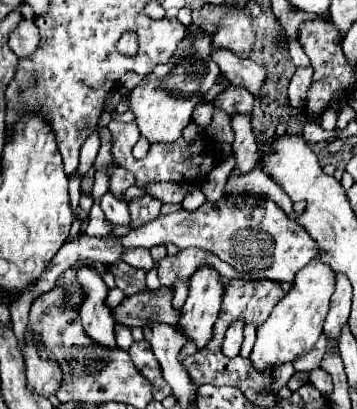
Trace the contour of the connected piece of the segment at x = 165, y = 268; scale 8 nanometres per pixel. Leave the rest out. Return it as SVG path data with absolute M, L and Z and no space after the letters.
M188 248L188 250L180 250L174 256L166 256L160 260L158 264L160 286L172 286L176 280L188 282L190 276L204 264L213 266L222 277L251 279L250 276L236 271L211 252Z

